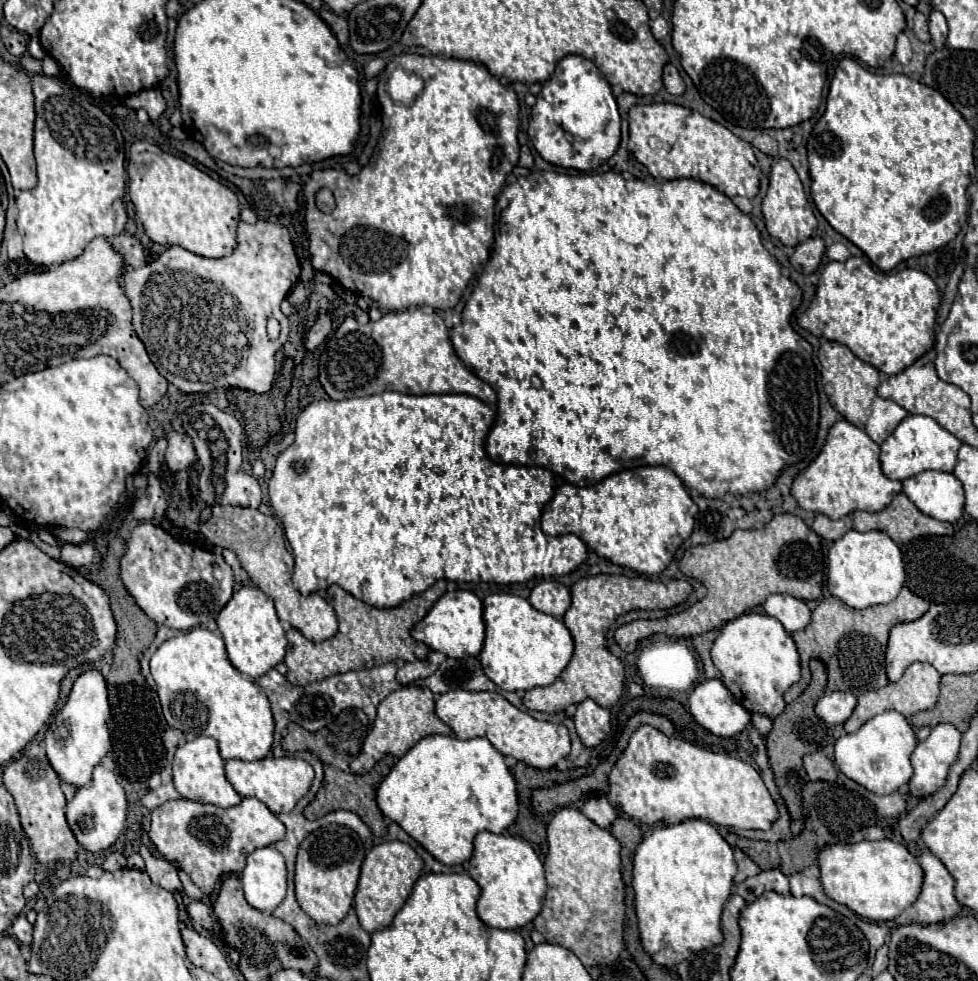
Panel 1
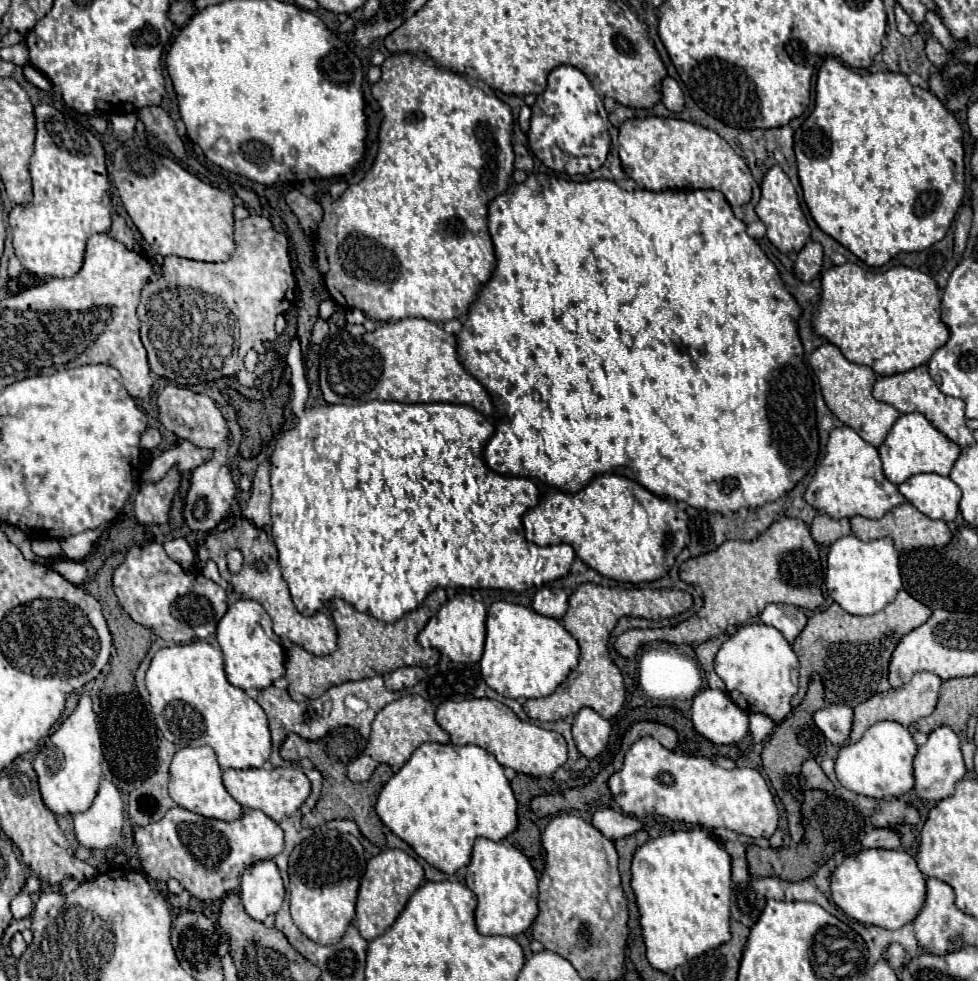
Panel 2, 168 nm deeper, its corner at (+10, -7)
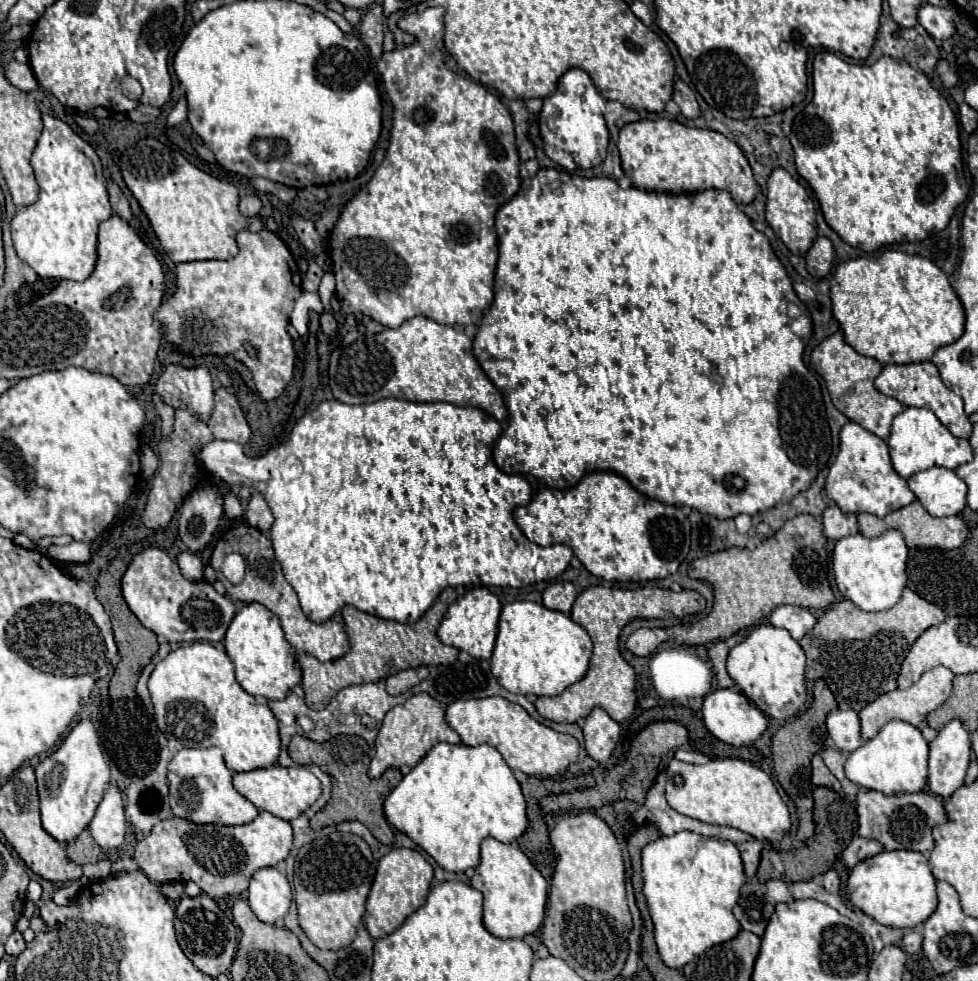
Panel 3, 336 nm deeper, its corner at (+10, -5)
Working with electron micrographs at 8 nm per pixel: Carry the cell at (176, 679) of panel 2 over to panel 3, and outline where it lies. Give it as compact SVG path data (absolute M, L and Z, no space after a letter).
M193 642L169 652L149 676L149 692L155 706L155 720L159 730L167 738L177 738L185 748L219 748L223 750L225 764L231 772L249 772L257 768L269 768L279 756L279 732L277 718L267 704L259 704L247 694L235 680L233 662L227 652L211 642Z

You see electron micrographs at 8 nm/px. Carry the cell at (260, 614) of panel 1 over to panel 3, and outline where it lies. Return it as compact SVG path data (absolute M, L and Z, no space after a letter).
M247 604L233 616L223 638L223 646L235 666L235 678L239 686L251 696L281 700L295 684L301 682L301 668L297 664L295 650L285 640L279 618L263 604Z

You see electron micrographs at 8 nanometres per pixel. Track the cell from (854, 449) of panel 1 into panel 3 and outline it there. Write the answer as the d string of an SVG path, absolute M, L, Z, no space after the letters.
M847 422L839 432L839 454L829 468L823 492L843 512L851 512L851 514L867 512L879 518L915 500L915 494L909 490L907 482L891 466L887 442L867 432L855 422Z

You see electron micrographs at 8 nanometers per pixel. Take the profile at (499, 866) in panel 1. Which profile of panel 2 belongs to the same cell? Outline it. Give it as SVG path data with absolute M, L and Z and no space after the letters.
M477 838L471 864L467 866L465 882L479 900L475 920L481 934L519 936L537 918L537 874L529 864L527 856L517 848L487 838Z

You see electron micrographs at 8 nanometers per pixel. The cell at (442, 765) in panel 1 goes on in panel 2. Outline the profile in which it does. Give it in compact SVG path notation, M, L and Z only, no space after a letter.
M421 744L409 762L383 786L377 800L377 814L393 834L405 840L425 862L445 874L455 874L471 862L471 850L479 836L499 842L517 828L517 800L503 774L503 766L493 754L473 744Z

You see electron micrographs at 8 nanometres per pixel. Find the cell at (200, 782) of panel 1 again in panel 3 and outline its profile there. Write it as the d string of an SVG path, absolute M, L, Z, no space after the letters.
M183 748L169 762L169 796L171 810L179 818L189 818L197 824L235 826L247 824L257 816L257 808L243 798L231 784L233 772L225 766L219 748Z

